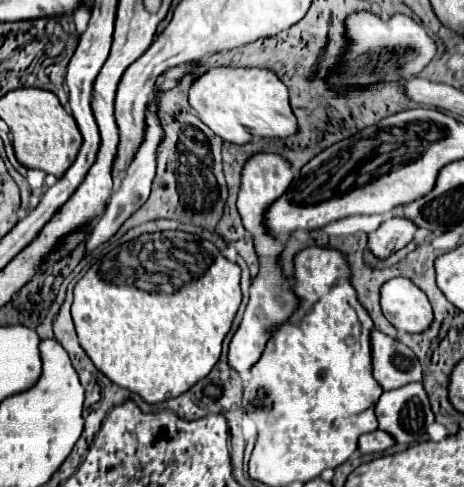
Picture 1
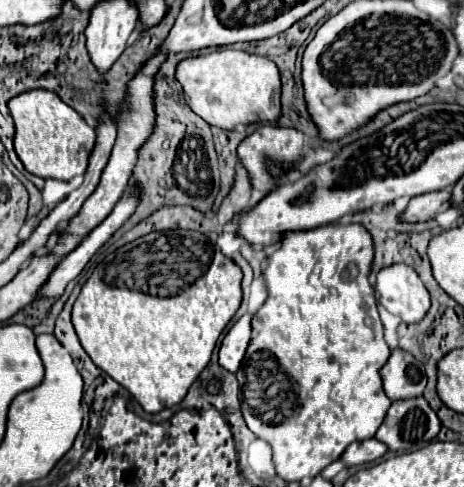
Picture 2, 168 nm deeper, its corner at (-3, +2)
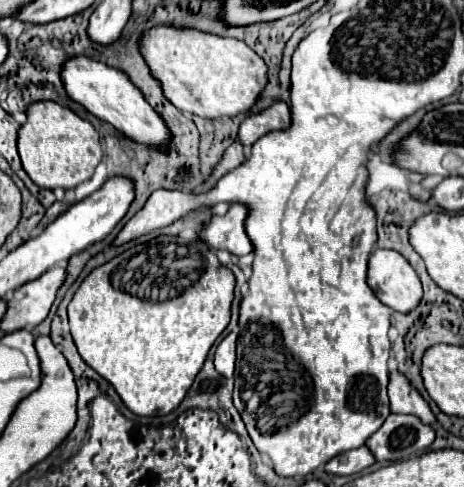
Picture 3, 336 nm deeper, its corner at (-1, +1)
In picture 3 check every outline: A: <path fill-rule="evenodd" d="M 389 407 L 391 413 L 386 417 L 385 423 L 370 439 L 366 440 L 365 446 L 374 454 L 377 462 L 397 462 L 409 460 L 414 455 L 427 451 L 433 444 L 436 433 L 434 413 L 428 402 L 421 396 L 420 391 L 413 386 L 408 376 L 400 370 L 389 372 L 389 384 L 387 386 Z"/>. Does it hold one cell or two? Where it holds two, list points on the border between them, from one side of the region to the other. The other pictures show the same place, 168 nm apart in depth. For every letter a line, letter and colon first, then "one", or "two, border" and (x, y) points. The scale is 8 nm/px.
A: two, border (391, 413), (410, 413), (433, 426)

